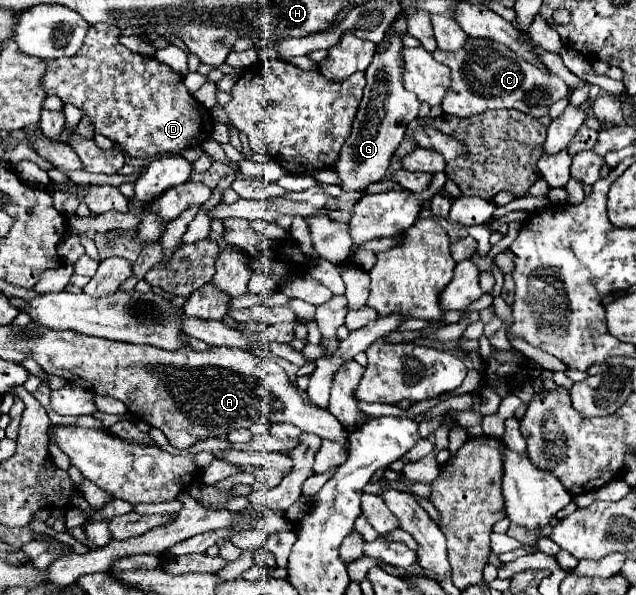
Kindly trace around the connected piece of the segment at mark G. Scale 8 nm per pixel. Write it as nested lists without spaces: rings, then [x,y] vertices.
[[[388,35],[388,49],[384,53],[376,53],[368,71],[366,71],[366,87],[364,87],[364,97],[360,101],[358,113],[352,123],[352,133],[346,139],[344,147],[340,149],[340,157],[334,165],[334,171],[340,179],[342,195],[336,197],[336,203],[328,209],[328,217],[338,223],[348,223],[352,217],[352,207],[358,203],[358,199],[366,193],[368,185],[380,183],[386,177],[388,165],[396,149],[400,147],[406,127],[410,121],[418,117],[418,107],[420,101],[416,95],[404,89],[400,71],[400,51],[402,47],[402,37],[400,35]]]

